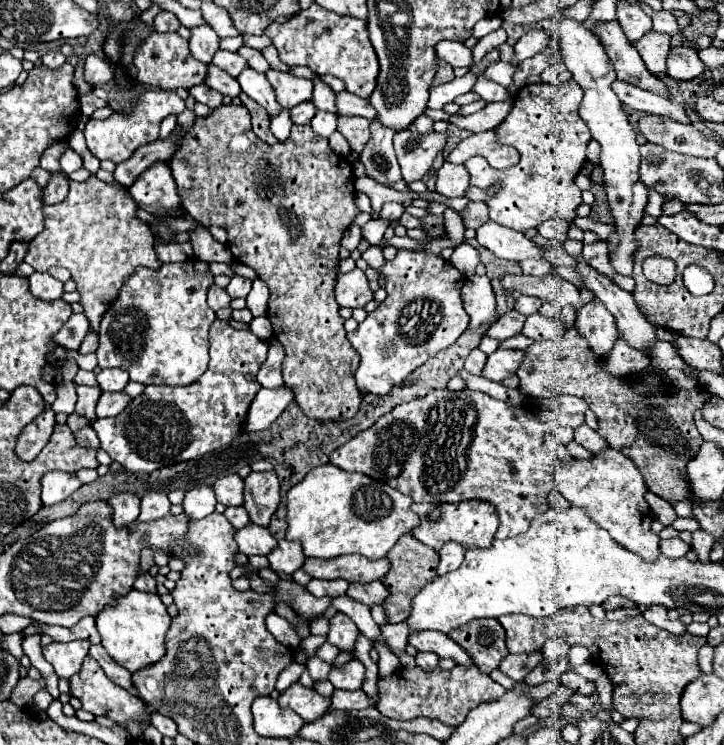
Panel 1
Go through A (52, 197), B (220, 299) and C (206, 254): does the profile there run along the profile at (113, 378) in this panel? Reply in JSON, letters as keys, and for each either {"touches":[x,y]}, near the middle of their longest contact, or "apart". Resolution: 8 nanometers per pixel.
{"A":"apart","B":"apart","C":"apart"}

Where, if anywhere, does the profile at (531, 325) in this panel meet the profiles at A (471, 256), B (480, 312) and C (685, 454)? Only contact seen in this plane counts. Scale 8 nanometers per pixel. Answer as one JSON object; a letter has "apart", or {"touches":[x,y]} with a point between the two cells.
{"A":"apart","B":"apart","C":{"touches":[547,340]}}

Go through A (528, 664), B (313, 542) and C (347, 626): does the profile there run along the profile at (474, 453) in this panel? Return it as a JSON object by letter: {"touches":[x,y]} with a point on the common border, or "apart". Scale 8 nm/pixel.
{"A":"apart","B":{"touches":[373,479]},"C":"apart"}

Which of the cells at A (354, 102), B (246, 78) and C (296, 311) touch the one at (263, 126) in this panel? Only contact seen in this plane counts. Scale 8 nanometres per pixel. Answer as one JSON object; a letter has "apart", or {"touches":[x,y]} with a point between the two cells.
{"A":"apart","B":{"touches":[257,103]},"C":{"touches":[253,130]}}

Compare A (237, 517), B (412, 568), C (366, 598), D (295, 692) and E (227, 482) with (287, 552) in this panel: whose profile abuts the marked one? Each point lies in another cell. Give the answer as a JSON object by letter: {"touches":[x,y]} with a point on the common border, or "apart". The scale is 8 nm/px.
{"A":"apart","B":"apart","C":"apart","D":"apart","E":"apart"}

